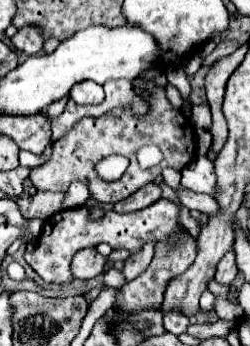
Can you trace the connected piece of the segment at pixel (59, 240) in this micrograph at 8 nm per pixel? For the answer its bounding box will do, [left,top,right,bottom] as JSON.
[25,199,177,285]

